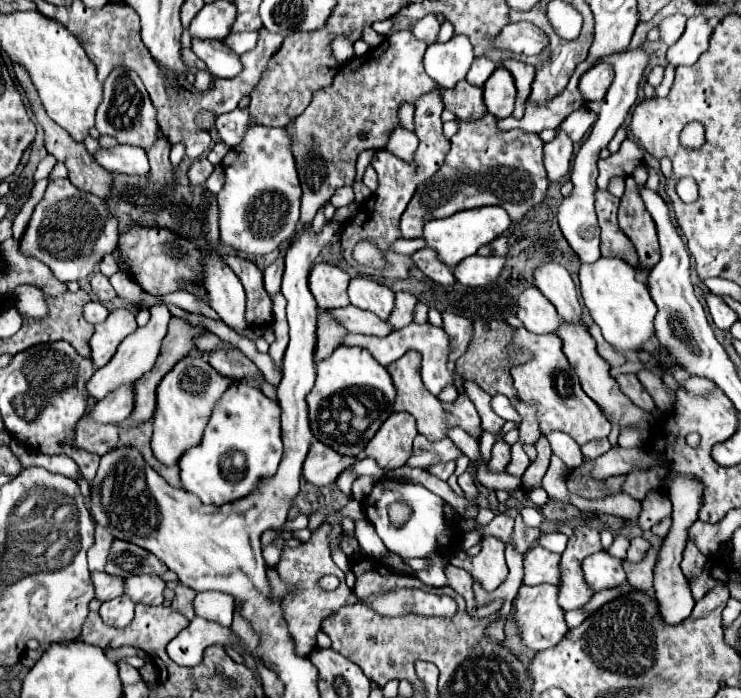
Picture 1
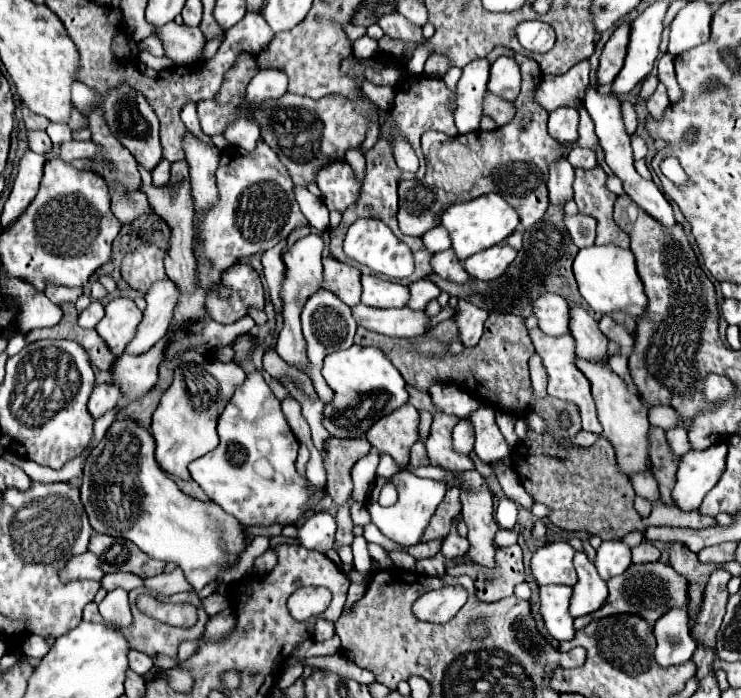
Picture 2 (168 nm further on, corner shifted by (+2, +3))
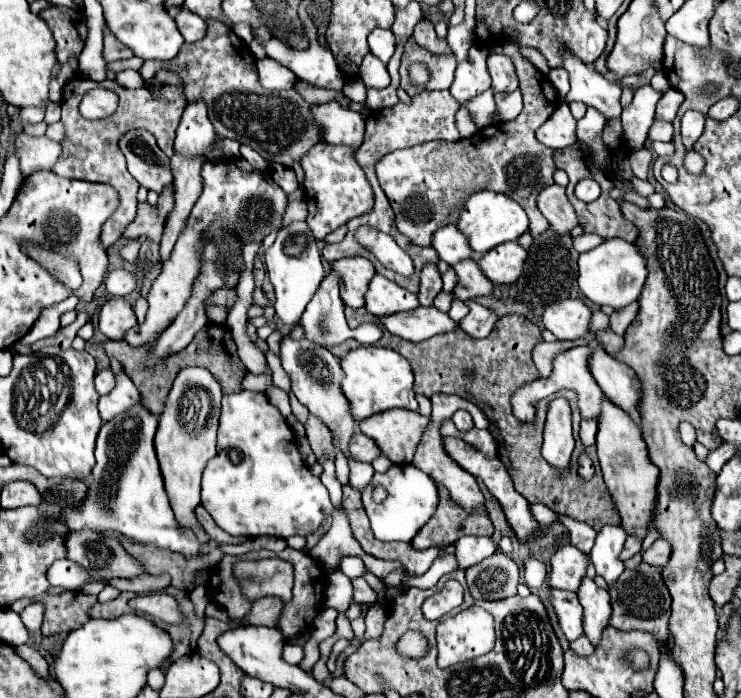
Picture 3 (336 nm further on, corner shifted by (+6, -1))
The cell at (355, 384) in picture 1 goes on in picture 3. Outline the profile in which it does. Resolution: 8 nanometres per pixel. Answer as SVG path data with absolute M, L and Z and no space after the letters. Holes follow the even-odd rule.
M359 346L357 350L347 352L339 362L343 370L341 392L349 400L351 416L355 420L365 420L391 408L417 410L417 400L413 392L413 372L409 362L399 352L377 346Z

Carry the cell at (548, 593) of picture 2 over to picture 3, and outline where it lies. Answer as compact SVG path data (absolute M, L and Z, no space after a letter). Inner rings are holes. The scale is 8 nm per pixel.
M549 590L549 602L559 618L559 626L569 642L577 640L583 634L583 624L581 624L581 604L577 600L575 592L569 590Z

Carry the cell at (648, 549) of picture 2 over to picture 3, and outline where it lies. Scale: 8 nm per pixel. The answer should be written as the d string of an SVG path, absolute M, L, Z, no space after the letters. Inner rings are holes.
M659 538L649 550L643 552L643 562L651 564L651 566L665 566L667 560L669 560L669 552L671 552L669 542Z

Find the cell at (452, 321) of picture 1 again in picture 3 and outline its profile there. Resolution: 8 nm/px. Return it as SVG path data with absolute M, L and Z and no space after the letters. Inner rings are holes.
M467 300L465 304L469 306L469 314L459 322L459 326L471 338L487 338L497 322L497 316L489 308L485 308L473 300Z

